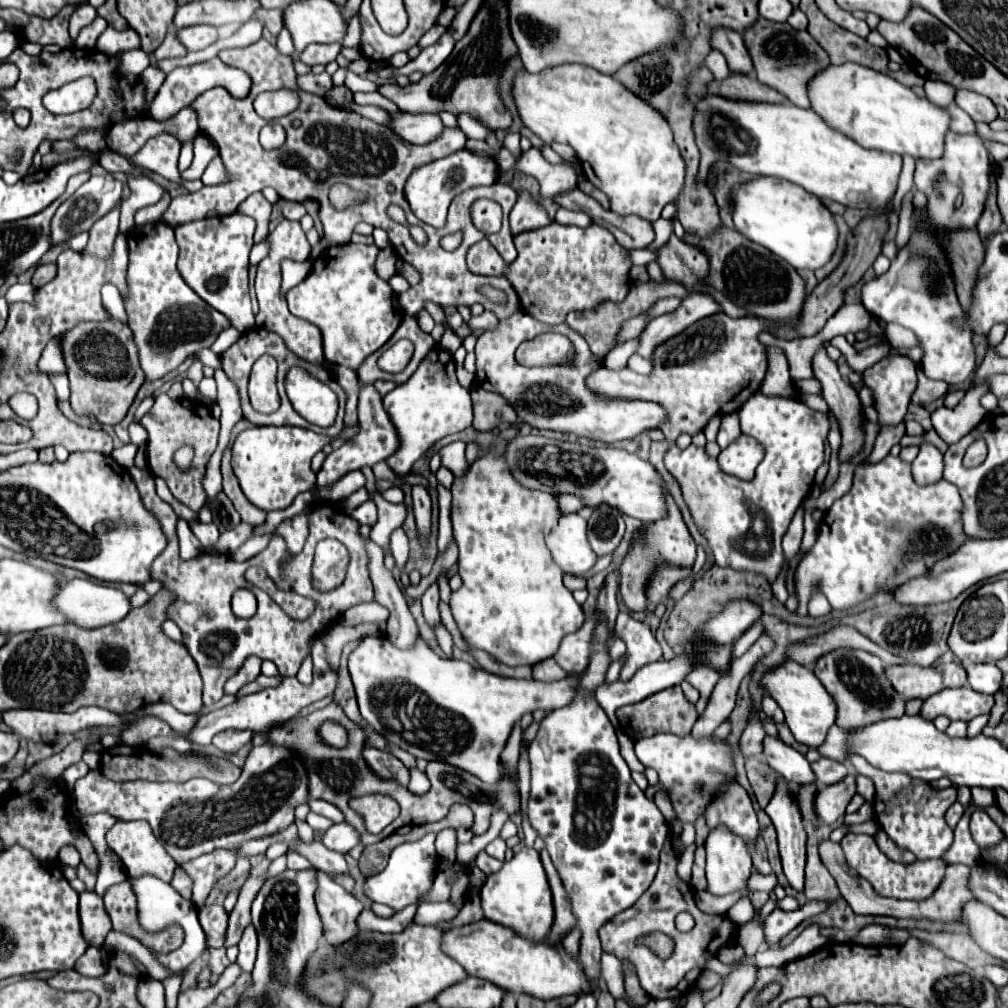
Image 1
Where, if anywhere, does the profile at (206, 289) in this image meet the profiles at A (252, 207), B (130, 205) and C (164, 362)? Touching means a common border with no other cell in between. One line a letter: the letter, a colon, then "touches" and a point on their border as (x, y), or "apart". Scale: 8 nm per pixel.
A: touches (247, 215)
B: apart
C: touches (192, 288)

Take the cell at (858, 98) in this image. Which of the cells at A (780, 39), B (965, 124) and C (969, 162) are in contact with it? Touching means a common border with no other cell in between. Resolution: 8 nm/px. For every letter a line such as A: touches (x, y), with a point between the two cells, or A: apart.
A: touches (808, 81)
B: touches (949, 118)
C: touches (941, 152)

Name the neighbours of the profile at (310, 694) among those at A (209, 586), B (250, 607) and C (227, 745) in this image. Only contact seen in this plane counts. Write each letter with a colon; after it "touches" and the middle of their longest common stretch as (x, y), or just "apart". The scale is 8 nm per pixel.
A: touches (288, 676)
B: apart
C: touches (231, 728)

